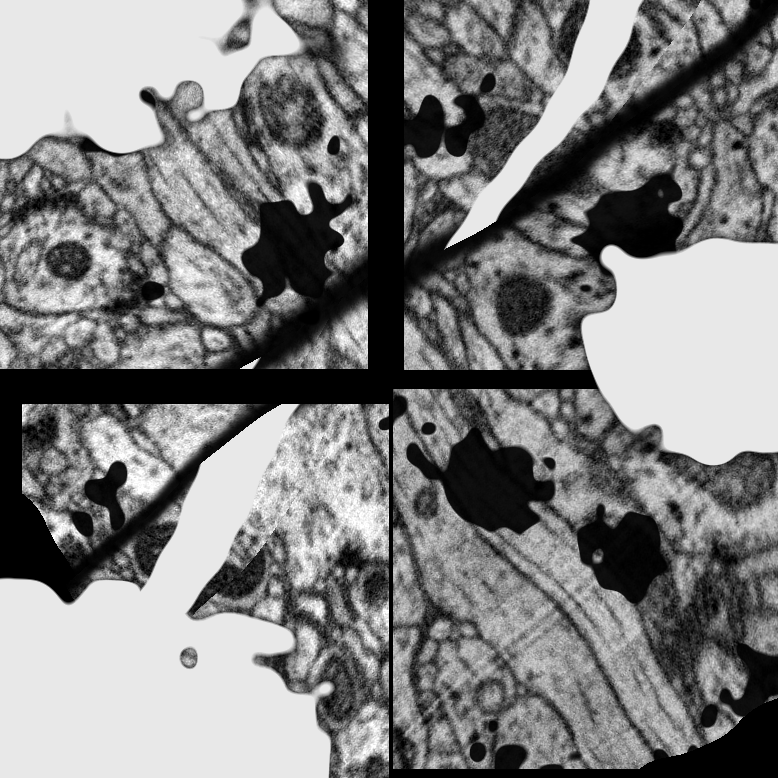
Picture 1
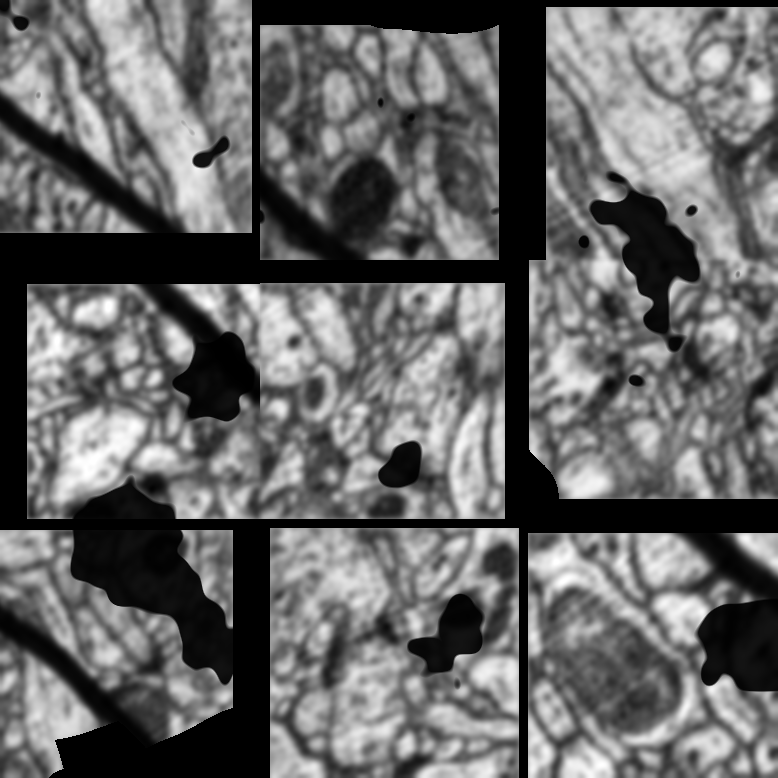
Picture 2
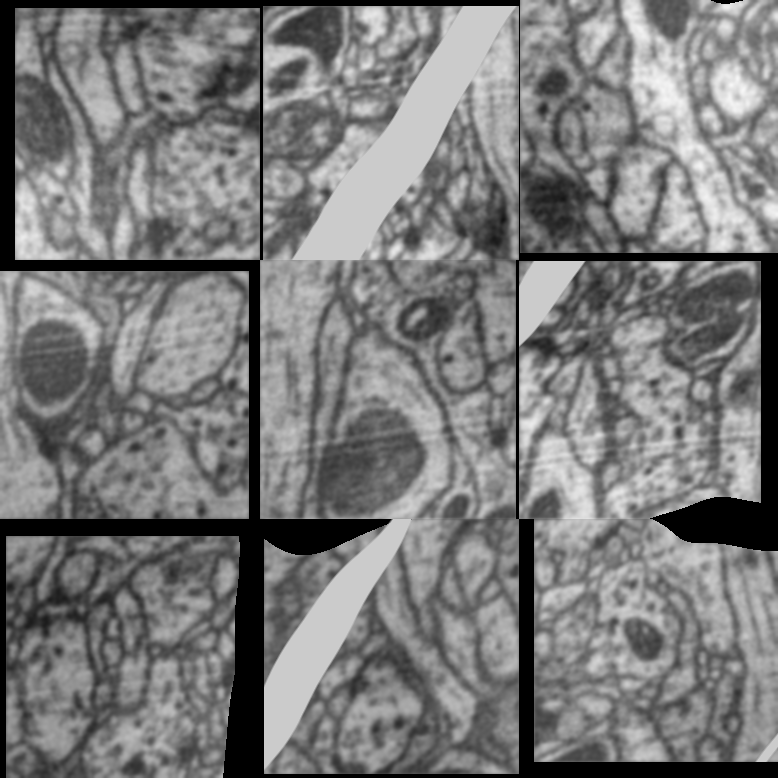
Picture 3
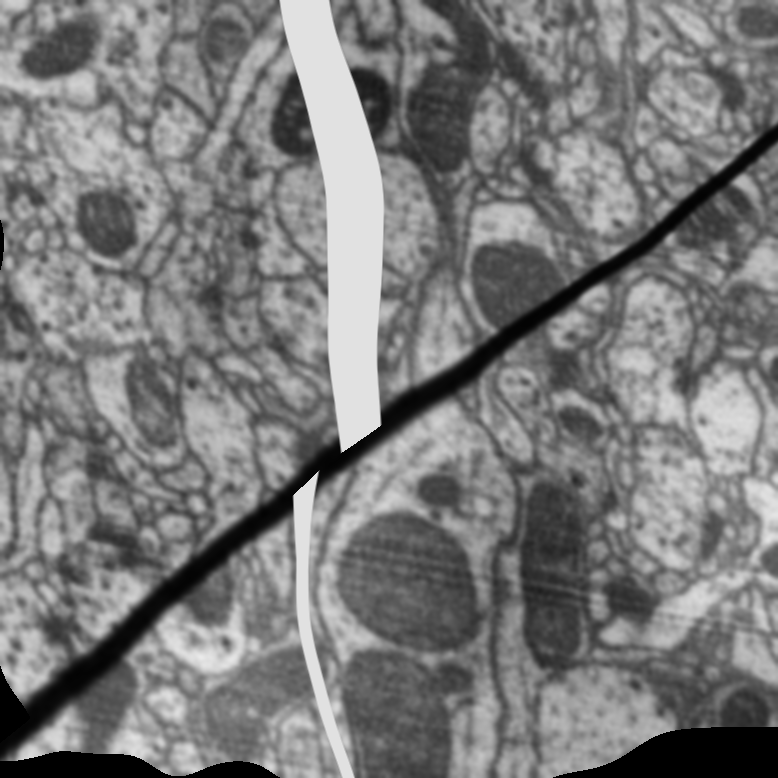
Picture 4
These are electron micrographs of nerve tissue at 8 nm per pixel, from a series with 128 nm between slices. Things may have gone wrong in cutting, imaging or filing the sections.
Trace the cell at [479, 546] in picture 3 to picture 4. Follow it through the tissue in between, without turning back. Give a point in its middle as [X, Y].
[373, 9]

